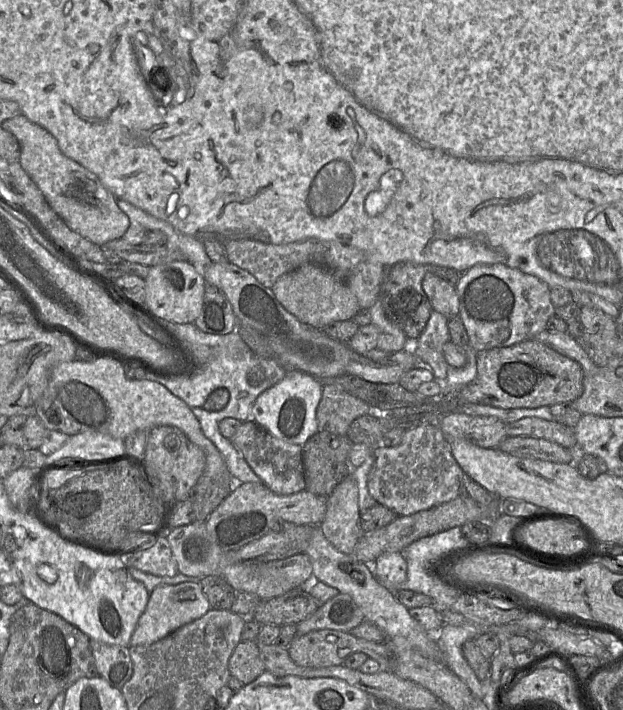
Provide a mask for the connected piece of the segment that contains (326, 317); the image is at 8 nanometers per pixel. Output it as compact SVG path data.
M304 264L277 279L272 292L282 306L299 321L316 329L350 320L360 309L355 295L341 279L326 268Z

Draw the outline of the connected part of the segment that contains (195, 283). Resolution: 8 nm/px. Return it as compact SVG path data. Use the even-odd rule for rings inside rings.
M171 261L151 266L146 276L145 303L151 311L169 322L193 323L199 316L204 301L206 282L200 269L196 269L189 261Z

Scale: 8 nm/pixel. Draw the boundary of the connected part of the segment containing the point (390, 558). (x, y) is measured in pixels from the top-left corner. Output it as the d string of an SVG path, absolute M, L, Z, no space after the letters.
M401 552L381 554L376 560L375 578L390 592L396 592L407 579L407 563Z

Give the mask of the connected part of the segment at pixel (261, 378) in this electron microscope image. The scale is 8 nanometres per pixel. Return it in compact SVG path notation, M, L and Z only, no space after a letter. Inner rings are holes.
M224 349L191 376L160 378L147 375L149 380L164 385L172 394L182 399L193 411L198 419L204 435L211 440L220 451L227 467L237 484L262 483L259 476L252 470L245 460L242 452L234 446L230 439L225 438L219 431L218 424L224 418L235 418L241 422L251 418L251 408L256 398L266 389L280 382L286 375L287 370L276 360L263 358L252 350L240 352L238 349ZM218 388L225 388L229 392L229 400L226 406L220 411L207 411L201 404L204 404L208 396Z

